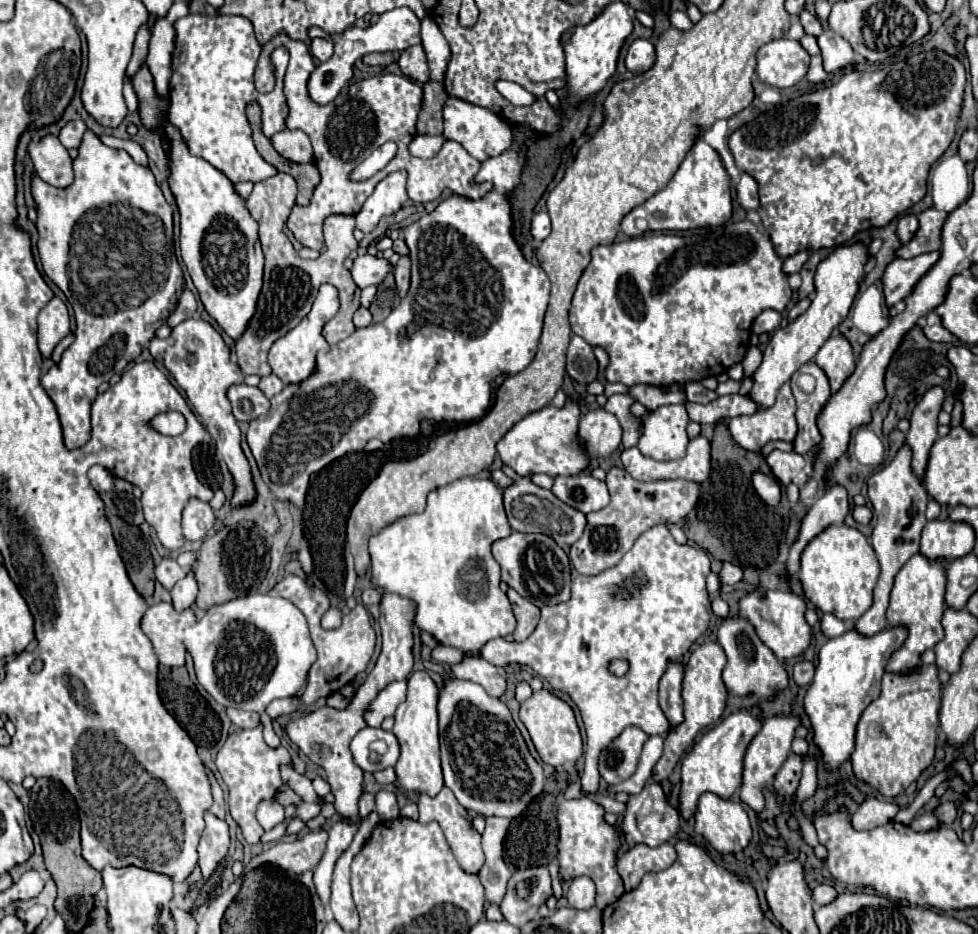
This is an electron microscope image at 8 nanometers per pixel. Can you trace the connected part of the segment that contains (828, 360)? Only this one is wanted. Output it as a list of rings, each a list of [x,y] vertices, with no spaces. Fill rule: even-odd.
[[[833,334],[817,352],[815,364],[827,374],[831,392],[837,394],[839,388],[845,384],[845,380],[853,374],[855,370],[855,360],[853,360],[853,350],[851,344],[839,336]]]

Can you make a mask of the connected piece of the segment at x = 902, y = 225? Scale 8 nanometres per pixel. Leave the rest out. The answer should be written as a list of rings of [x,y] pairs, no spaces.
[[[913,214],[903,216],[903,218],[899,220],[899,224],[897,224],[897,236],[899,236],[899,240],[901,240],[901,242],[909,242],[917,228],[919,228],[917,216],[913,216]]]

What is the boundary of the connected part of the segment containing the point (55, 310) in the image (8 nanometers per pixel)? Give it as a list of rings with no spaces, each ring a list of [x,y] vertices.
[[[55,296],[51,302],[39,312],[39,350],[43,356],[51,356],[55,344],[69,334],[69,312],[67,306]]]

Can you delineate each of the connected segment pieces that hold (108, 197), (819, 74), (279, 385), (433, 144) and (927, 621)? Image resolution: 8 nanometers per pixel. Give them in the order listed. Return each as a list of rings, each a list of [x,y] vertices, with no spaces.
[[[87,130],[87,134],[83,136],[83,142],[79,146],[79,158],[73,162],[75,166],[75,180],[69,188],[53,188],[45,182],[41,182],[37,176],[33,178],[33,198],[37,202],[37,230],[39,230],[39,242],[37,242],[37,248],[39,248],[39,256],[41,256],[41,264],[43,264],[43,270],[45,274],[63,290],[63,294],[67,296],[67,300],[71,302],[73,306],[73,312],[75,312],[75,320],[77,320],[77,328],[75,328],[75,340],[73,344],[63,352],[61,356],[61,362],[51,366],[49,372],[45,376],[41,376],[41,384],[45,388],[45,392],[49,394],[49,398],[53,400],[53,404],[57,406],[57,414],[59,414],[59,420],[61,420],[61,428],[63,428],[63,442],[65,442],[65,448],[81,448],[89,436],[91,436],[91,422],[89,422],[89,410],[91,410],[91,404],[97,396],[97,388],[101,382],[109,382],[113,374],[117,374],[119,366],[121,366],[121,372],[125,370],[125,366],[129,362],[133,362],[145,342],[149,342],[153,336],[155,336],[155,330],[169,318],[169,314],[175,310],[175,304],[179,300],[179,292],[185,290],[185,278],[183,278],[183,270],[175,258],[175,250],[173,250],[173,214],[171,214],[171,206],[165,202],[163,198],[163,192],[161,188],[157,186],[153,174],[149,168],[143,168],[139,164],[135,164],[131,160],[131,156],[125,152],[125,150],[115,150],[115,148],[109,148],[101,142],[101,138],[97,134],[93,134],[91,130]]]
[[[813,56],[811,58],[811,64],[809,64],[809,72],[807,72],[807,80],[817,84],[817,82],[823,82],[827,78],[827,72],[823,70],[821,66],[821,56]]]
[[[269,374],[269,376],[261,378],[261,382],[259,382],[259,390],[263,390],[263,394],[265,394],[267,398],[273,398],[273,396],[279,394],[283,388],[285,388],[285,384],[283,384],[275,374]]]
[[[415,136],[409,144],[411,154],[427,154],[427,152],[439,152],[443,146],[443,136]]]
[[[921,554],[911,556],[905,566],[897,572],[895,584],[891,590],[889,598],[889,608],[887,608],[887,624],[891,626],[901,626],[907,630],[907,638],[903,646],[893,652],[893,656],[887,662],[887,672],[899,672],[899,674],[909,674],[919,668],[921,654],[929,648],[933,648],[941,638],[943,638],[943,628],[941,628],[941,616],[945,610],[945,564],[943,562],[927,562]]]

